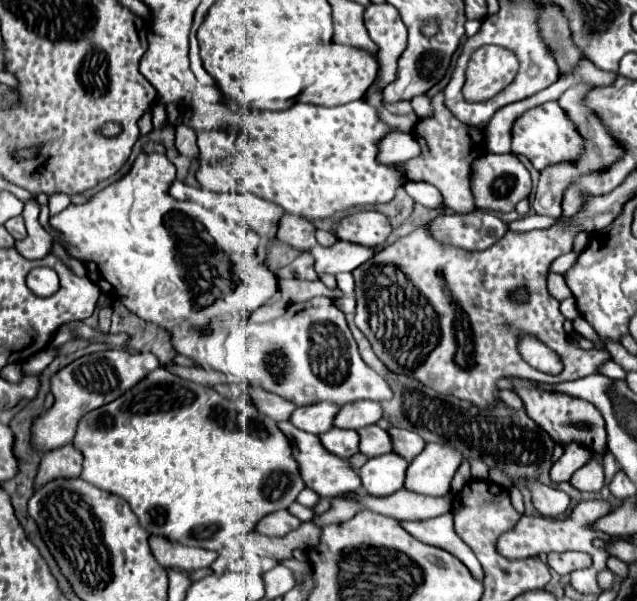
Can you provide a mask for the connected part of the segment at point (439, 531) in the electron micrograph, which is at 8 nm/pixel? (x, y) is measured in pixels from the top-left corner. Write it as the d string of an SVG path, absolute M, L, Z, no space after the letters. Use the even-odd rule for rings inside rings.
M453 513L442 514L438 518L430 518L430 520L422 520L422 522L402 522L402 526L420 542L426 544L436 544L438 548L444 548L452 554L456 554L456 558L460 562L464 562L468 566L468 570L472 572L472 576L476 576L476 580L484 582L484 570L482 564L478 562L478 558L474 556L472 548L468 548L460 536L456 536L454 532Z

